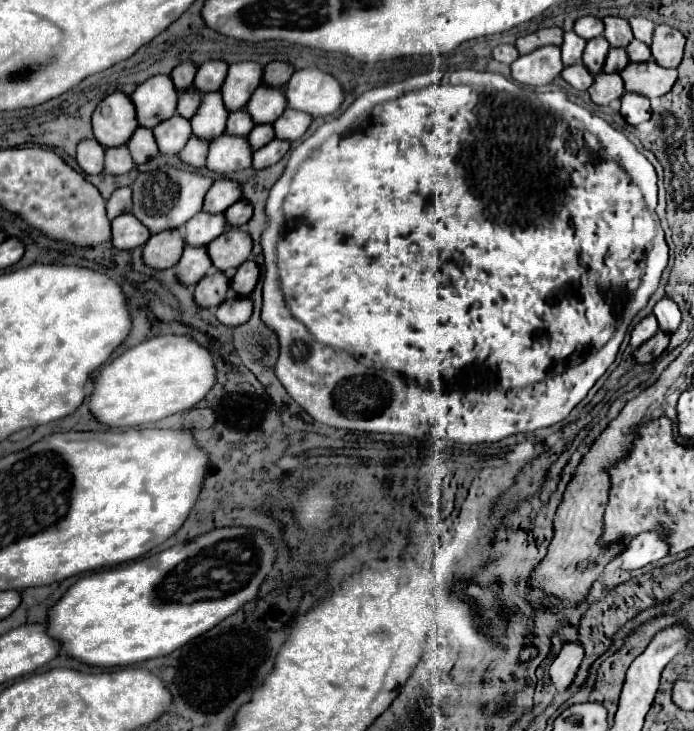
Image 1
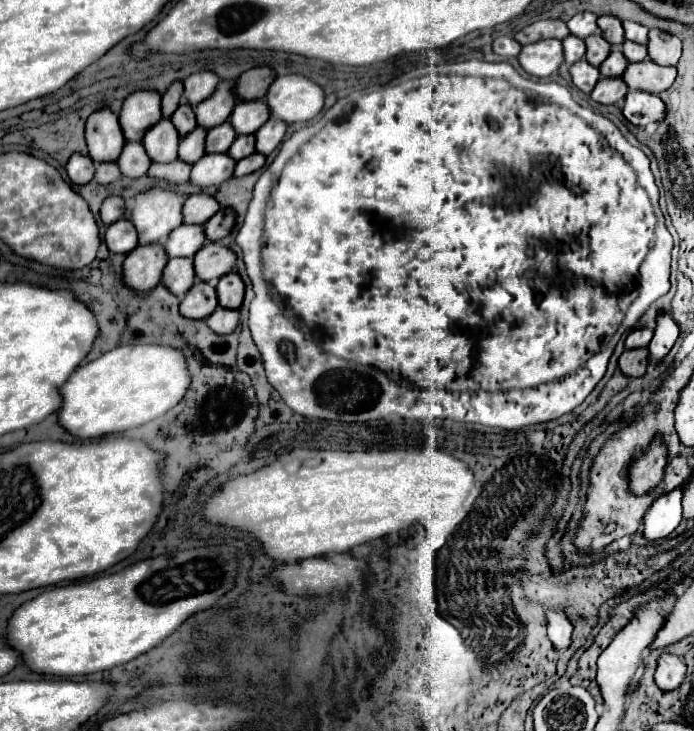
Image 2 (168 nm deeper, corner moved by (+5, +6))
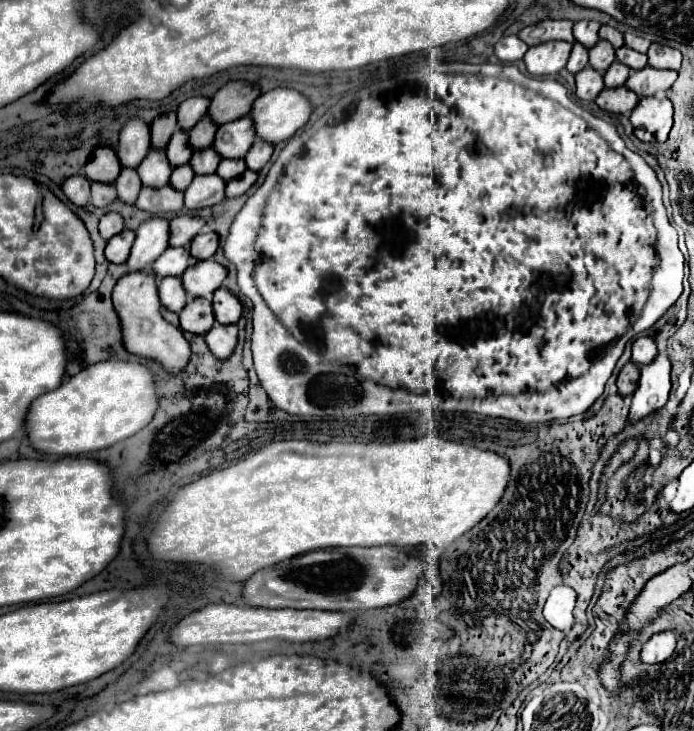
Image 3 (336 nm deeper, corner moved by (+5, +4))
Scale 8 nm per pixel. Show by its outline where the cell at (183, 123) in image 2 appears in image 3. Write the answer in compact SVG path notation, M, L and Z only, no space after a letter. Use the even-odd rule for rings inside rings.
M177 131L169 145L167 145L167 159L169 159L169 165L171 167L179 167L181 163L189 163L193 151L187 143L187 133L185 131Z

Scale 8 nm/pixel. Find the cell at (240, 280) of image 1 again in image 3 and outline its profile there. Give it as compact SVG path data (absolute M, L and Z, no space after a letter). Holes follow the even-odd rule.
M217 289L215 297L213 297L213 311L215 311L215 319L219 323L233 325L241 317L241 303L231 291Z

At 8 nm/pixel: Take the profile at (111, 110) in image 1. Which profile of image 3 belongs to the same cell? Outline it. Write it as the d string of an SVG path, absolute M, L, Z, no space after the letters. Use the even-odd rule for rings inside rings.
M99 147L85 167L85 177L95 183L115 183L119 171L117 153L109 147Z

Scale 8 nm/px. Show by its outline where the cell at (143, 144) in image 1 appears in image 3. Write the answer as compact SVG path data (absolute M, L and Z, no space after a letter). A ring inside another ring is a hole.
M121 169L117 181L115 181L115 189L117 189L117 197L119 201L133 205L137 201L137 195L141 191L141 181L135 169Z

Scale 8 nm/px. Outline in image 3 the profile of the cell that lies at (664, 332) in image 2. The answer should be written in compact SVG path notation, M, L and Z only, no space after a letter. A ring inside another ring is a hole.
M659 351L657 359L651 365L641 369L639 387L633 393L631 409L627 415L629 425L639 423L645 417L649 417L651 413L665 407L665 403L669 399L669 389L671 389L669 373L671 373L671 363L669 363L665 351Z

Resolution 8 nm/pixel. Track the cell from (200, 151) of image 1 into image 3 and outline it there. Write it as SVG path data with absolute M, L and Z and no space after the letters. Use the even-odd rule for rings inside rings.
M165 185L161 189L143 187L139 199L135 203L141 211L149 211L153 215L161 213L177 213L183 209L183 193L177 193L173 187Z

